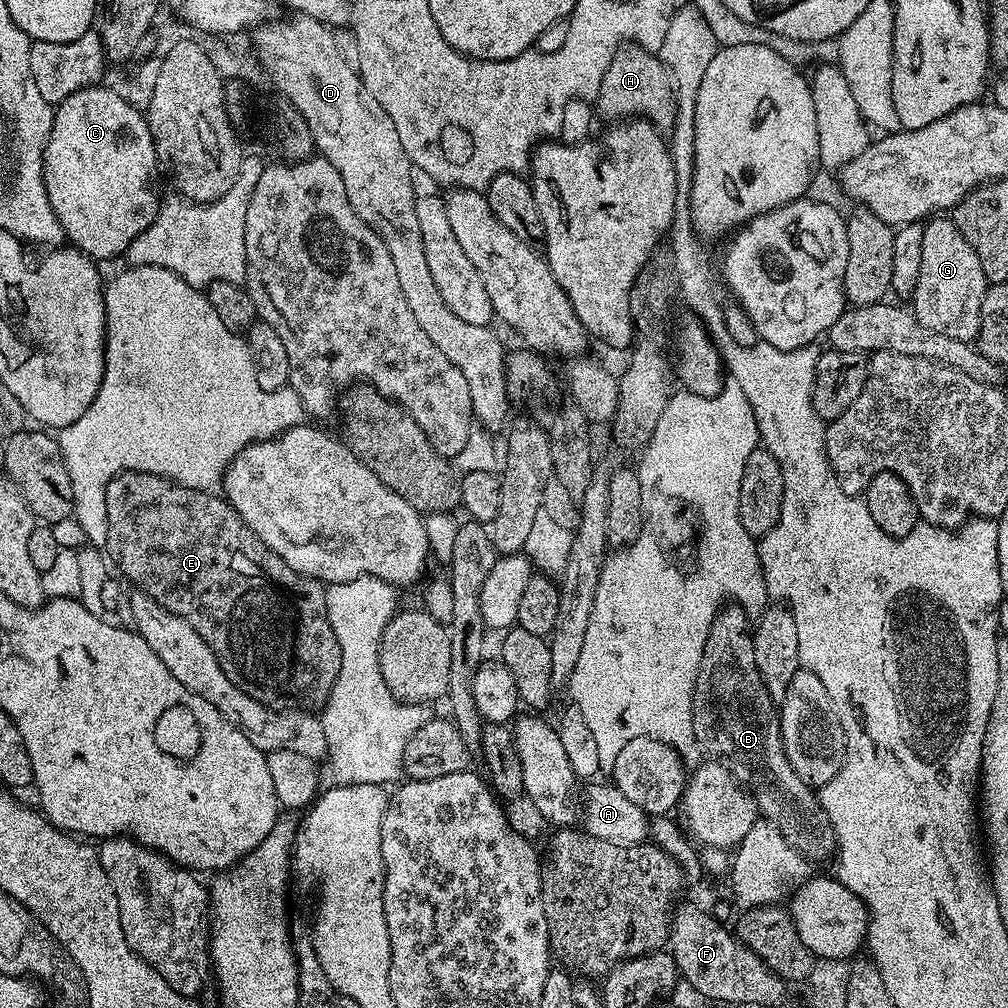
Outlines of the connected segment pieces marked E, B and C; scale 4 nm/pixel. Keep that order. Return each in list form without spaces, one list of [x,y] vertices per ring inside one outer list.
[[[119,472],[106,486],[106,510],[108,511],[108,546],[107,555],[111,563],[124,571],[125,576],[136,583],[139,591],[145,592],[160,603],[166,610],[185,619],[202,636],[203,641],[212,649],[221,664],[222,670],[230,682],[245,691],[250,698],[257,699],[267,708],[277,710],[320,710],[332,692],[342,666],[342,650],[338,638],[330,626],[328,607],[326,606],[325,585],[321,581],[298,574],[290,570],[278,554],[274,554],[252,533],[246,522],[231,507],[223,495],[211,492],[199,492],[193,488],[184,488],[180,484],[167,480],[165,476],[155,476],[149,472]]]
[[[725,606],[714,618],[710,634],[706,638],[706,650],[702,650],[702,666],[692,695],[692,713],[694,714],[694,734],[701,749],[713,757],[719,758],[734,773],[743,787],[756,799],[756,811],[767,823],[774,825],[791,844],[809,861],[816,862],[823,856],[831,857],[835,853],[836,835],[832,823],[820,804],[820,797],[790,766],[784,753],[784,743],[780,737],[780,717],[777,705],[766,690],[754,662],[754,628],[750,617],[739,606]]]
[[[102,87],[82,88],[55,105],[50,138],[44,151],[46,194],[67,243],[96,262],[123,257],[130,242],[134,242],[134,238],[154,222],[162,203],[161,197],[156,197],[152,189],[152,175],[158,172],[156,142],[150,134],[145,113],[123,100],[115,87]]]

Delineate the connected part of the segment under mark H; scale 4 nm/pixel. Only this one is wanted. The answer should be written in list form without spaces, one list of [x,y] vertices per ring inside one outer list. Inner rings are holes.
[[[624,45],[616,52],[603,75],[596,108],[599,115],[601,112],[609,120],[638,117],[651,121],[661,130],[671,129],[676,117],[676,96],[671,72],[655,53],[647,52],[636,45]]]

